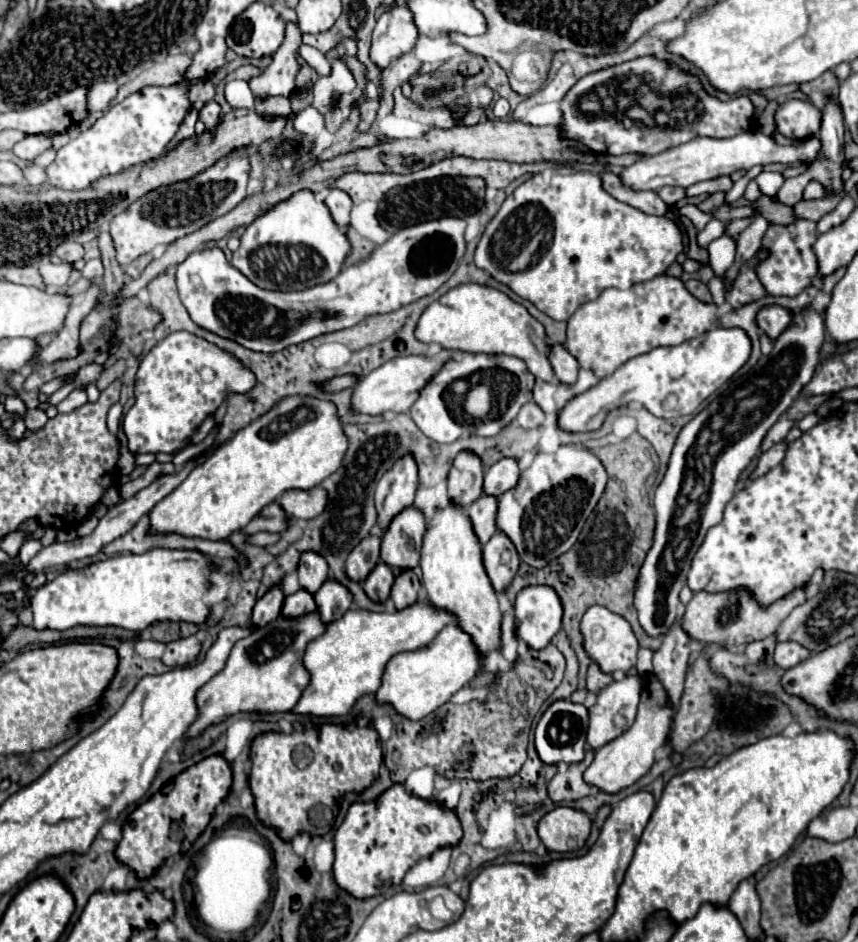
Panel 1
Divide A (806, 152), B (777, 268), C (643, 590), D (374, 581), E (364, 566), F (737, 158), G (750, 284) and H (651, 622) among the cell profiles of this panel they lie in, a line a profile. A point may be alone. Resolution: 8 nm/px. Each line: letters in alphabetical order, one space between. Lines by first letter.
A F
B
C H
D
E
G

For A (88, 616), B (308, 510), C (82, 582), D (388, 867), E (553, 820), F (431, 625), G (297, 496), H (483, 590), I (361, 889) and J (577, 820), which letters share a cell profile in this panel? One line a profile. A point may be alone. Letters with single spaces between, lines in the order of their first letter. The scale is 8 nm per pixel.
A C
B G
D I
E J
F
H

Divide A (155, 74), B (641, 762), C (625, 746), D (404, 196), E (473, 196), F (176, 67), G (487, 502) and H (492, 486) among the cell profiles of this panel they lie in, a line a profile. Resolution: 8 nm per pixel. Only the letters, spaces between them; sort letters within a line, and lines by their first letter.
A F
B C
D E
G
H

